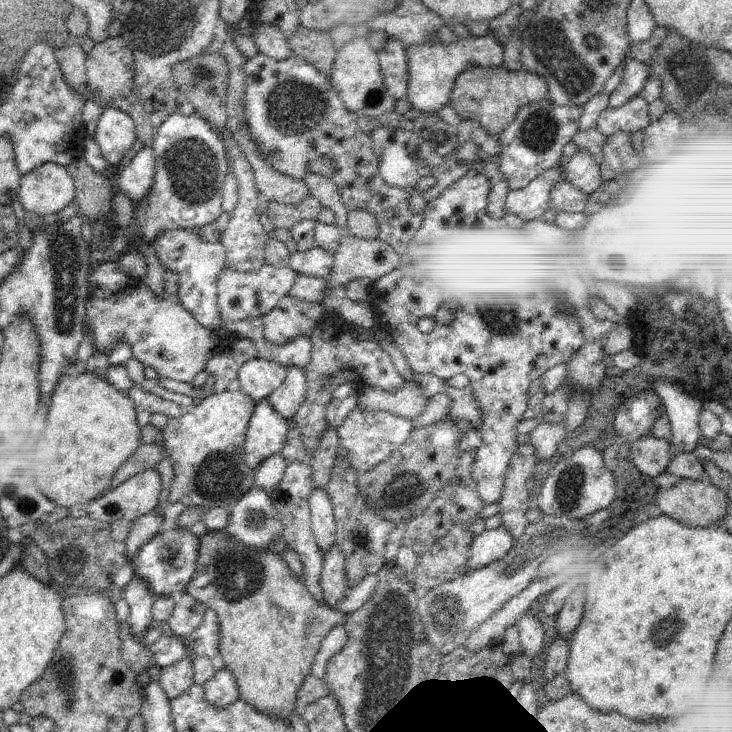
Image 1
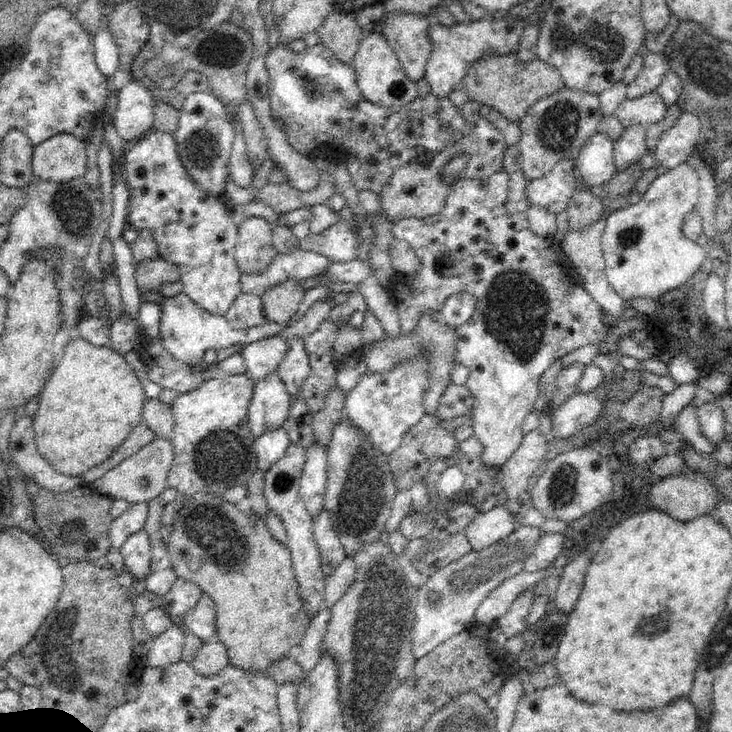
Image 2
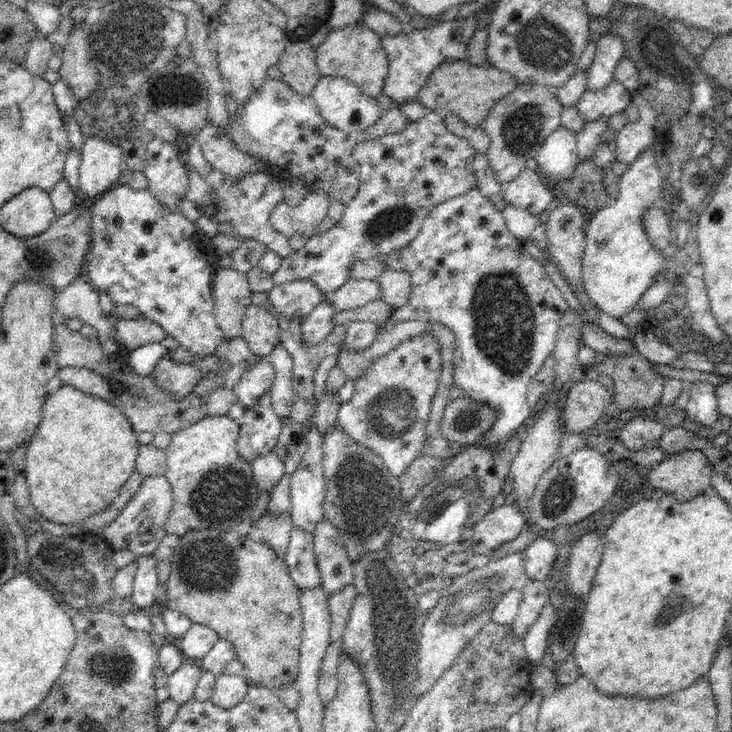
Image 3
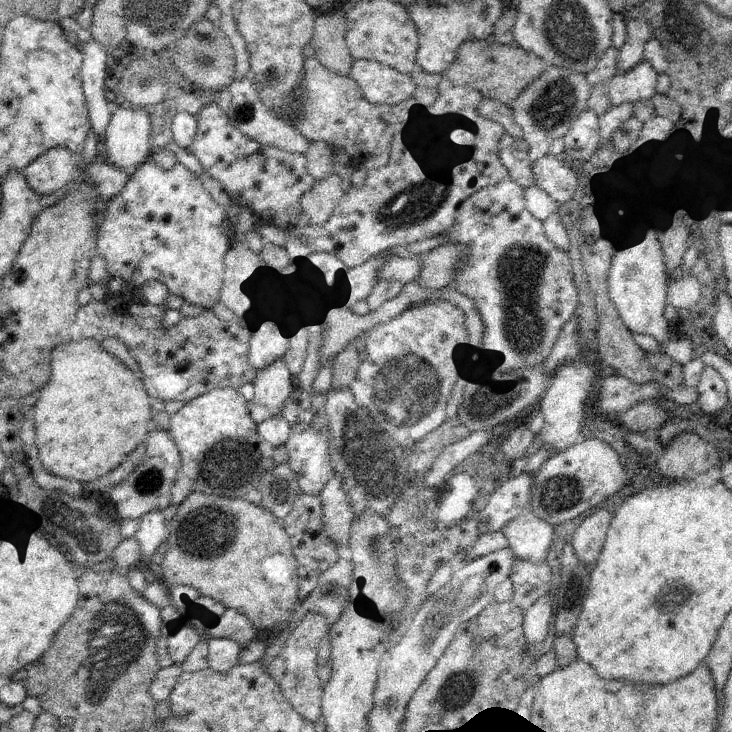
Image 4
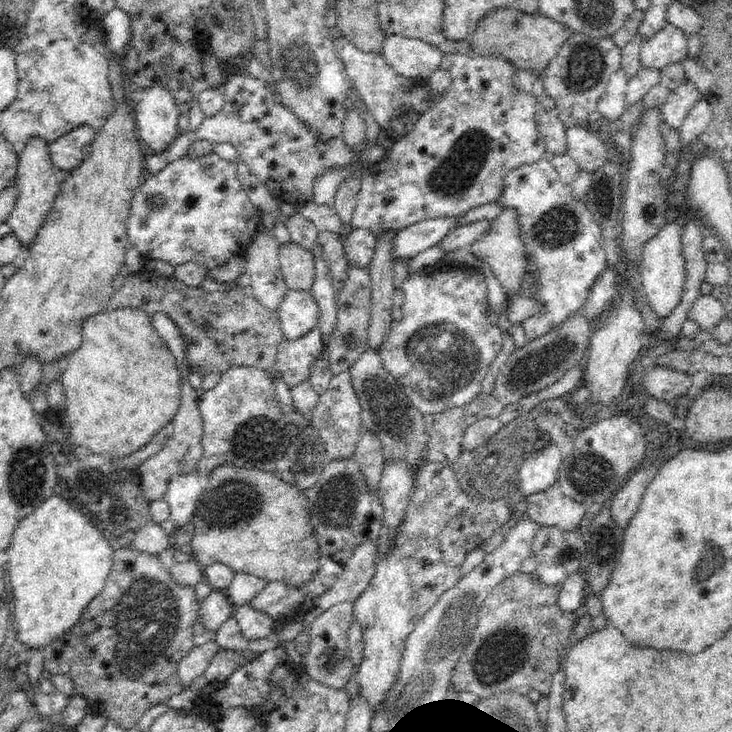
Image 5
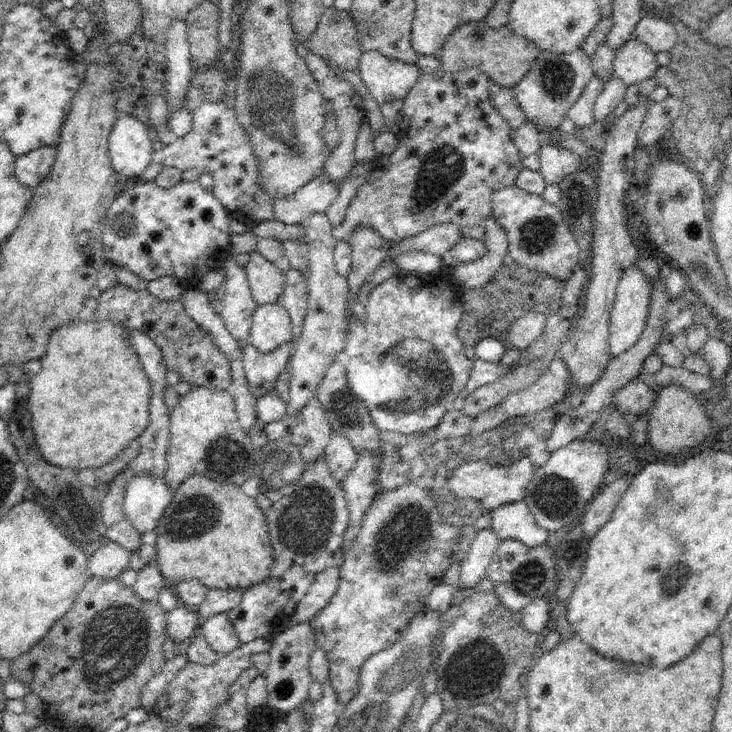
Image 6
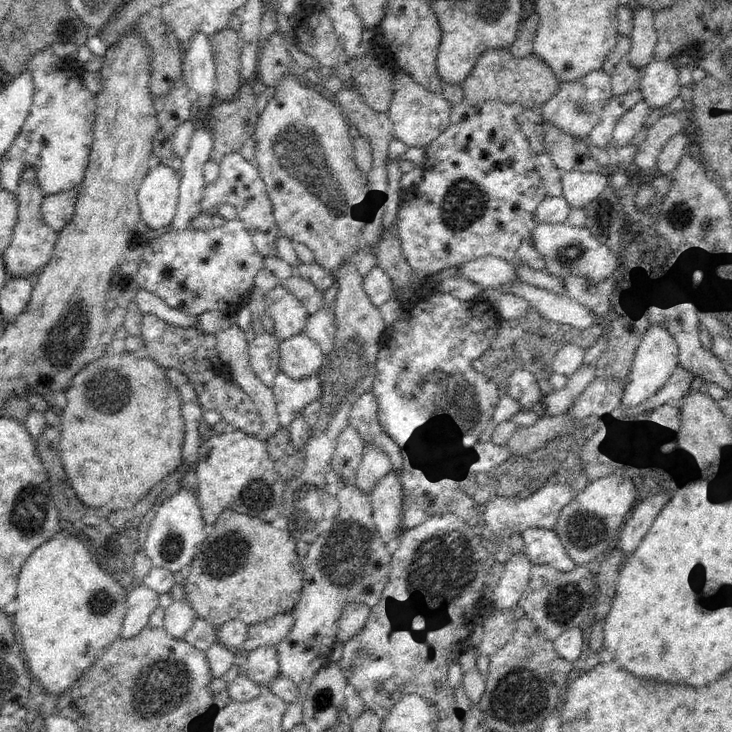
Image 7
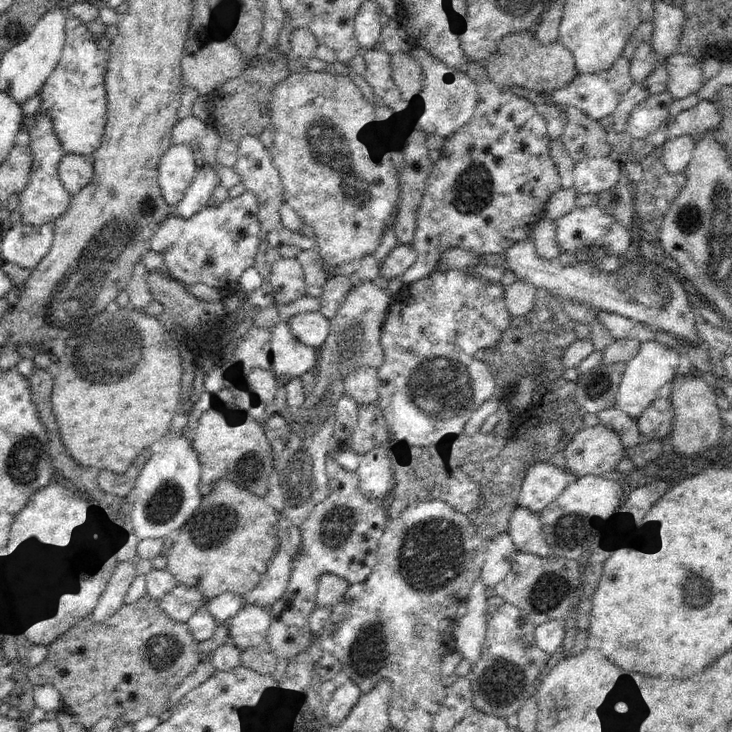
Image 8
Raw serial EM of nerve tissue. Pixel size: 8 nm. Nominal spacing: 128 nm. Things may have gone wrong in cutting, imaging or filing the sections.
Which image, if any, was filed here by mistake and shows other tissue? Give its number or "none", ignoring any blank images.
none

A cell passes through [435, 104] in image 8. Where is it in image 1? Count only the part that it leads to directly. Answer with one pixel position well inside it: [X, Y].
[357, 75]

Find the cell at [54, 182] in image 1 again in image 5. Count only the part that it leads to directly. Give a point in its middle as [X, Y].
[68, 151]

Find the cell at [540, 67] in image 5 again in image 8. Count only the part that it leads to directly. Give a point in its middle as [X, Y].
[520, 63]

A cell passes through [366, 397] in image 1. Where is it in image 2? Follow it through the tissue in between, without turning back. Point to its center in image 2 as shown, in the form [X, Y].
[438, 343]

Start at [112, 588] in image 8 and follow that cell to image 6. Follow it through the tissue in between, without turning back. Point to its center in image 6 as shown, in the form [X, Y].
[108, 562]

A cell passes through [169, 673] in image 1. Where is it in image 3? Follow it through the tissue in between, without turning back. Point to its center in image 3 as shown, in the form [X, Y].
[182, 684]

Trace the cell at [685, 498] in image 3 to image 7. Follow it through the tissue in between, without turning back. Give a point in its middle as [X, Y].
[705, 439]

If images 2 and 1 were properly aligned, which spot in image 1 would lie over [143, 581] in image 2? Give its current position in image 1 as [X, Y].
[152, 601]

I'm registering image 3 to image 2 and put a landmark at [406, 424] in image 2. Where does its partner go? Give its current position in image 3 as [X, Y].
[398, 448]

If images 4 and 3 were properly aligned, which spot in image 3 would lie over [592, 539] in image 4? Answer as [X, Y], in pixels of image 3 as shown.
[588, 545]

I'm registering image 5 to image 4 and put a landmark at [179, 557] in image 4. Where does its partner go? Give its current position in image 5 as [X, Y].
[210, 537]

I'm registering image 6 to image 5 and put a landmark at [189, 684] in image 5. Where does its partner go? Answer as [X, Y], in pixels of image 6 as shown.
[157, 704]

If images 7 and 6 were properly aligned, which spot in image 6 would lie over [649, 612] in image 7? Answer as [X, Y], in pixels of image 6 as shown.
[612, 581]

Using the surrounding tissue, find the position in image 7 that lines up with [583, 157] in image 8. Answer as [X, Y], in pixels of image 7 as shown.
[567, 161]

